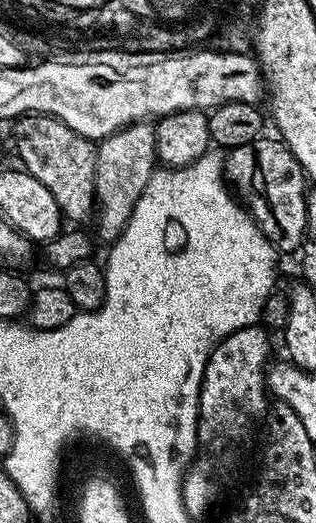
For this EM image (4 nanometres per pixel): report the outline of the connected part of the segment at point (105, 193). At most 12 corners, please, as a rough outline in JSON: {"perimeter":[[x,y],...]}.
{"perimeter":[[149,121],[96,149],[96,238],[126,229],[158,157]]}

